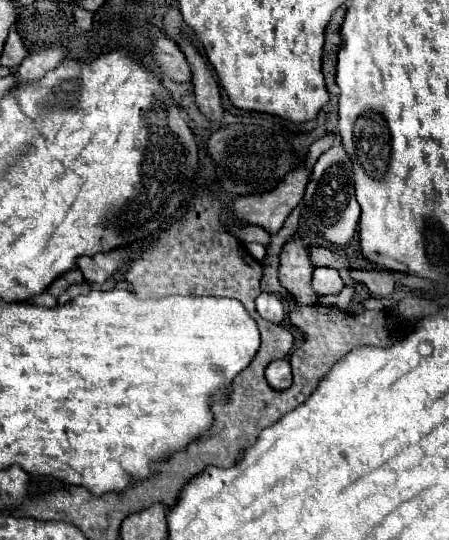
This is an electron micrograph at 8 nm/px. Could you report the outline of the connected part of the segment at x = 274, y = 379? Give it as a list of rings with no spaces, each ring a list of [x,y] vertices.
[[[286,358],[274,360],[266,368],[266,380],[274,390],[286,390],[292,384],[292,370]]]

